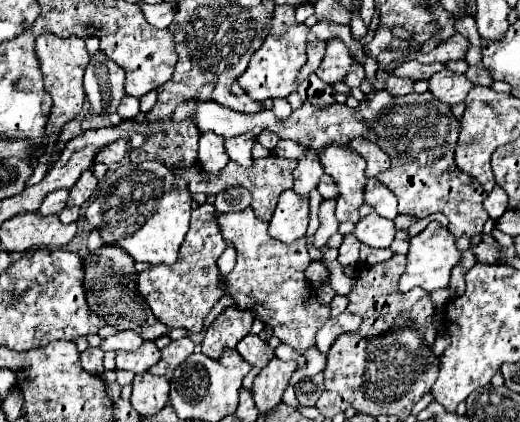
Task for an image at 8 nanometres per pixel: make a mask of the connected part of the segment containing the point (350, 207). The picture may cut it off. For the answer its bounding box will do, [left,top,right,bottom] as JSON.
[320,147,366,223]

